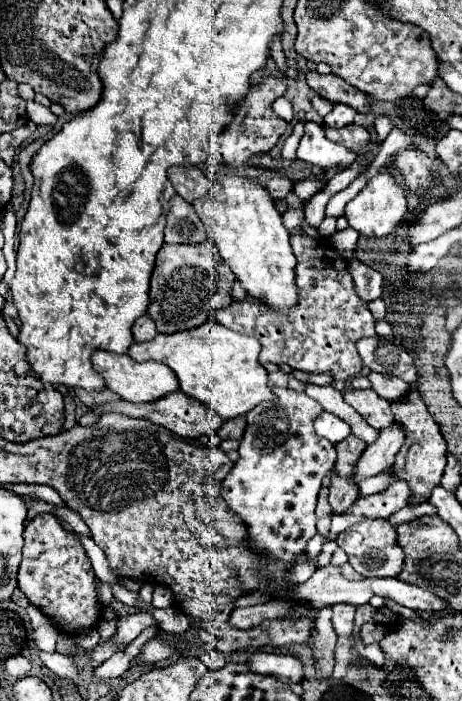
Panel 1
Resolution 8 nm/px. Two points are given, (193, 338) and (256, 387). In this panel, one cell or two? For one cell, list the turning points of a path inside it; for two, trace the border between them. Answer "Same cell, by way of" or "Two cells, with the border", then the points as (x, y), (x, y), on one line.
Same cell, by way of (222, 379)

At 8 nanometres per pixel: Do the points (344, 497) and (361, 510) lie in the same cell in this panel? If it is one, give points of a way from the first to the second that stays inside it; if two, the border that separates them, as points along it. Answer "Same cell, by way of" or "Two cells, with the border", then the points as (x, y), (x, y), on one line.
Two cells, with the border (333, 516), (343, 515), (350, 507), (352, 507), (352, 505), (359, 499), (359, 497)

